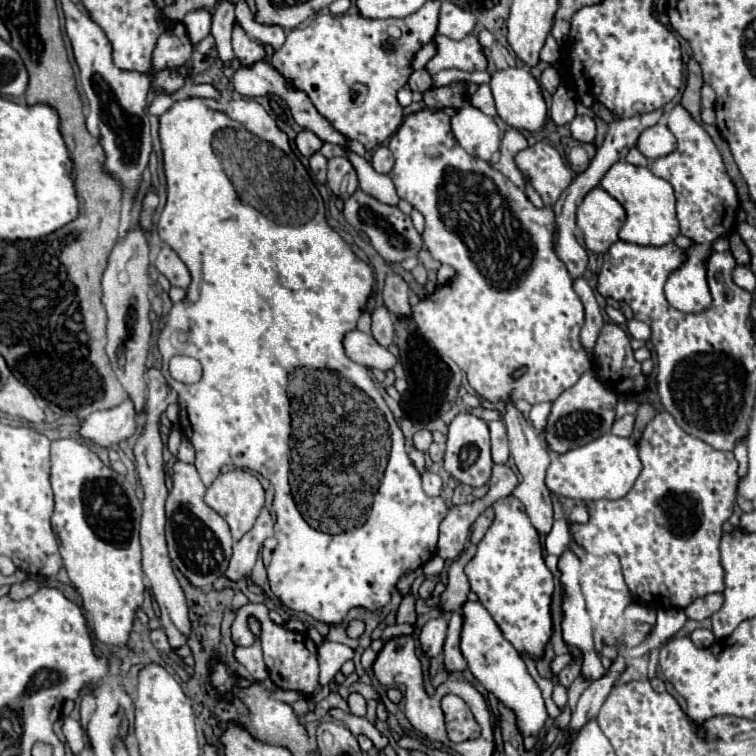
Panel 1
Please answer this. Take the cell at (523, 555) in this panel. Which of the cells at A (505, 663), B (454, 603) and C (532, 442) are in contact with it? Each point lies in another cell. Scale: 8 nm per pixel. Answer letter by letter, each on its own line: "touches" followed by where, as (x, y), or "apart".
A: touches (498, 627)
B: touches (465, 567)
C: touches (527, 514)

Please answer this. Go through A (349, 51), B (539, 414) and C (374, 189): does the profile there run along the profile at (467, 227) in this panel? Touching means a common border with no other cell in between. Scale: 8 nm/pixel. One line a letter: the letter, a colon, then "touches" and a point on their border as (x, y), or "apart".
A: touches (395, 131)
B: touches (542, 402)
C: touches (394, 185)

